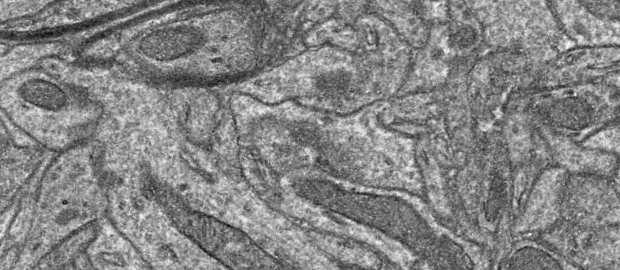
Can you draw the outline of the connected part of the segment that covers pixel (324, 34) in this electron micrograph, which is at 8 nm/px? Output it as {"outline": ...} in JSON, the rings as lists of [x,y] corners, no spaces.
{"outline":[[[333,16],[318,24],[301,27],[301,39],[307,48],[332,45],[355,53],[360,51],[360,40],[354,25]]]}

